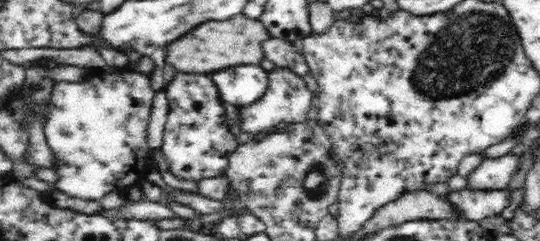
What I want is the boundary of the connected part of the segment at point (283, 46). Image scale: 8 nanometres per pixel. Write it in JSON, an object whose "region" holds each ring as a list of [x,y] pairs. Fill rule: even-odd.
{"region":[[[275,37],[266,38],[262,42],[262,52],[263,56],[270,62],[274,62],[277,67],[291,69],[302,78],[309,74],[309,67],[303,54],[297,52],[289,41]]]}

